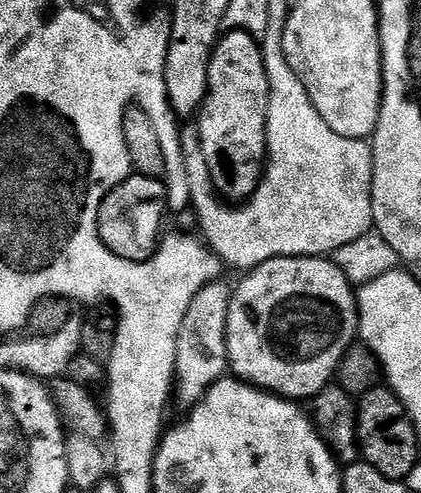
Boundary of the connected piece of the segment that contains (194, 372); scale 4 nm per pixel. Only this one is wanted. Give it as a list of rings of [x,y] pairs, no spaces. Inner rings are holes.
[[[220,280],[213,281],[198,292],[180,328],[174,372],[174,396],[185,408],[196,406],[228,370],[226,328],[232,290],[222,283]]]

